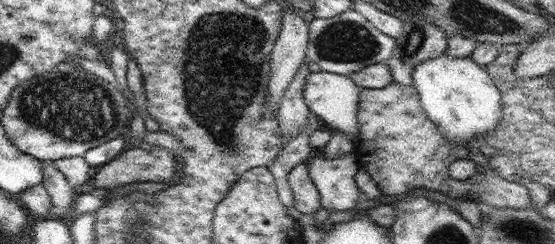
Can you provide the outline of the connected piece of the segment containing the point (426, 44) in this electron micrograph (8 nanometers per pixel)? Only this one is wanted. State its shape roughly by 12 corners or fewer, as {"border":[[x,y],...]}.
{"border":[[427,19],[405,22],[387,61],[392,81],[414,86],[419,63],[447,49]]}

